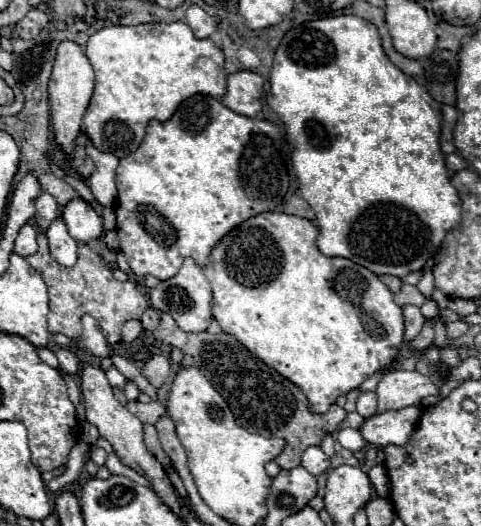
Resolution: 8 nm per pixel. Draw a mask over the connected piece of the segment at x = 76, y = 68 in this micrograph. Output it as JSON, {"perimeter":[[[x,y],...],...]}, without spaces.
{"perimeter":[[[61,42],[61,46],[57,48],[55,66],[53,66],[51,80],[49,80],[49,104],[51,104],[51,124],[55,132],[55,144],[69,158],[73,156],[75,140],[81,132],[81,120],[85,116],[85,110],[93,94],[93,82],[95,82],[93,68],[83,48],[73,42]]]}

